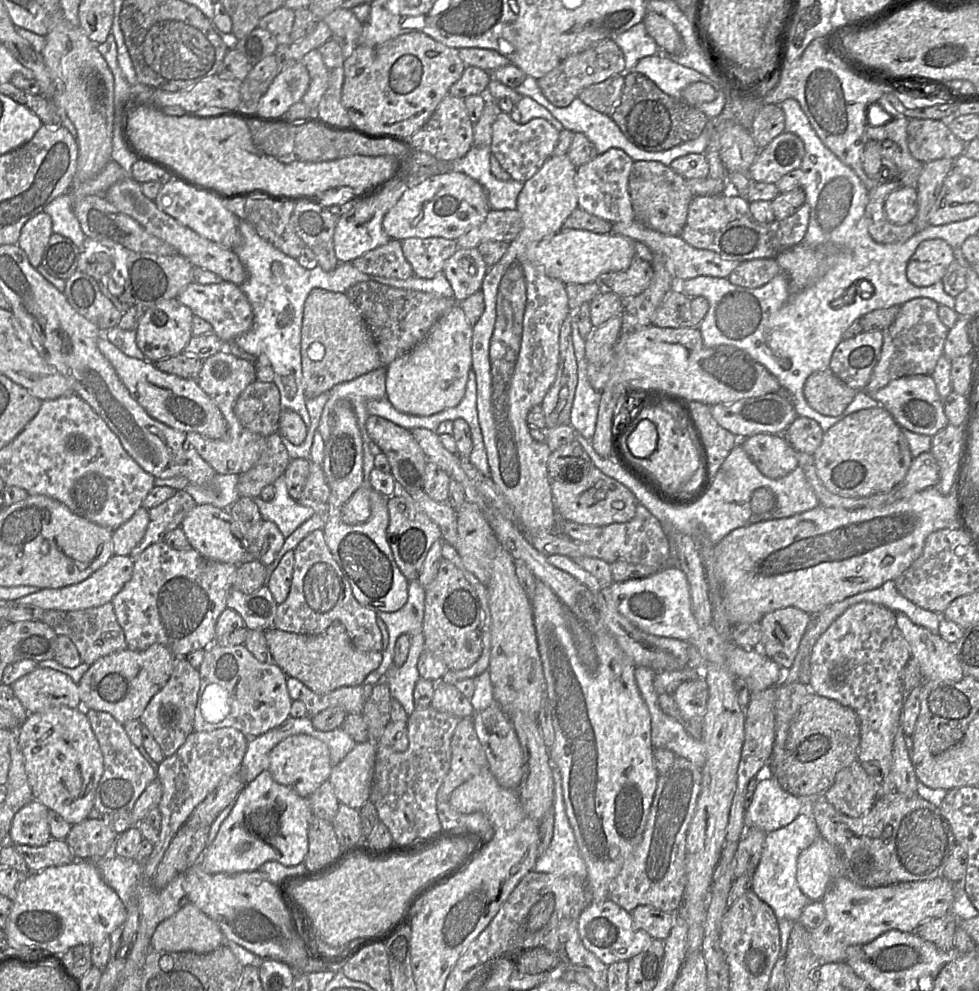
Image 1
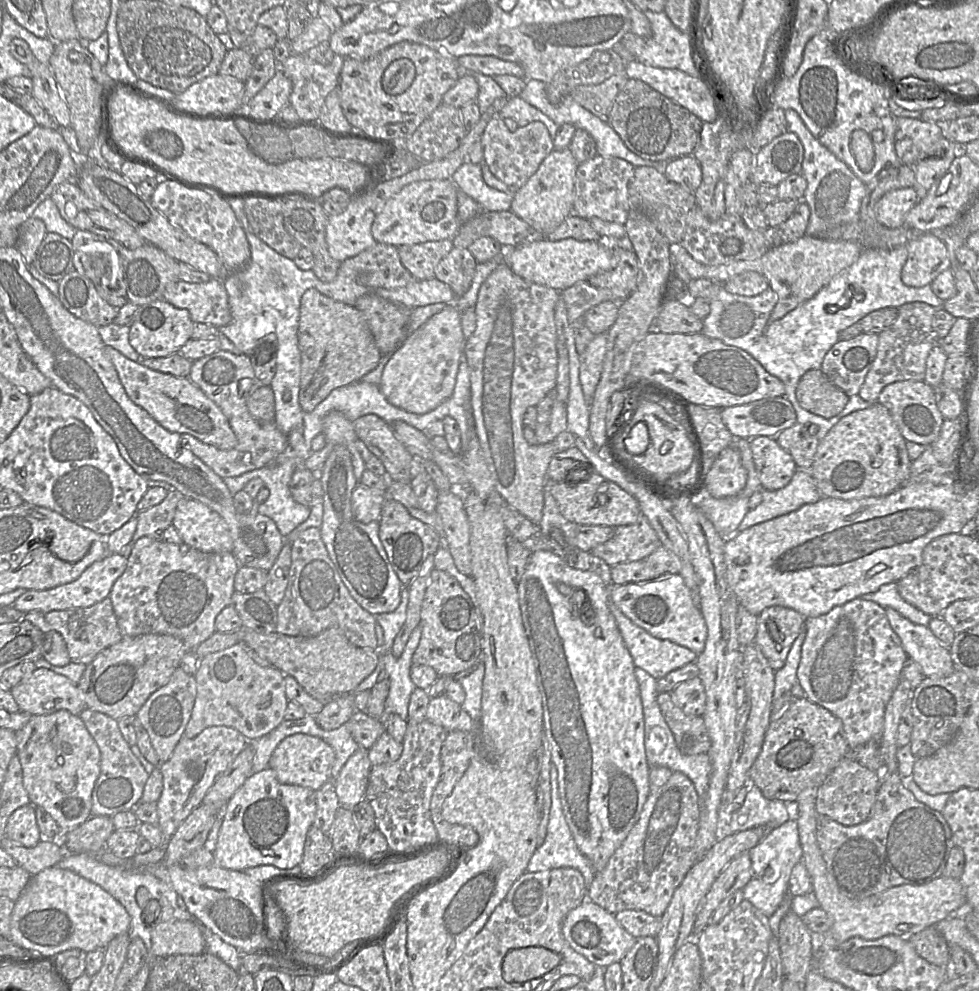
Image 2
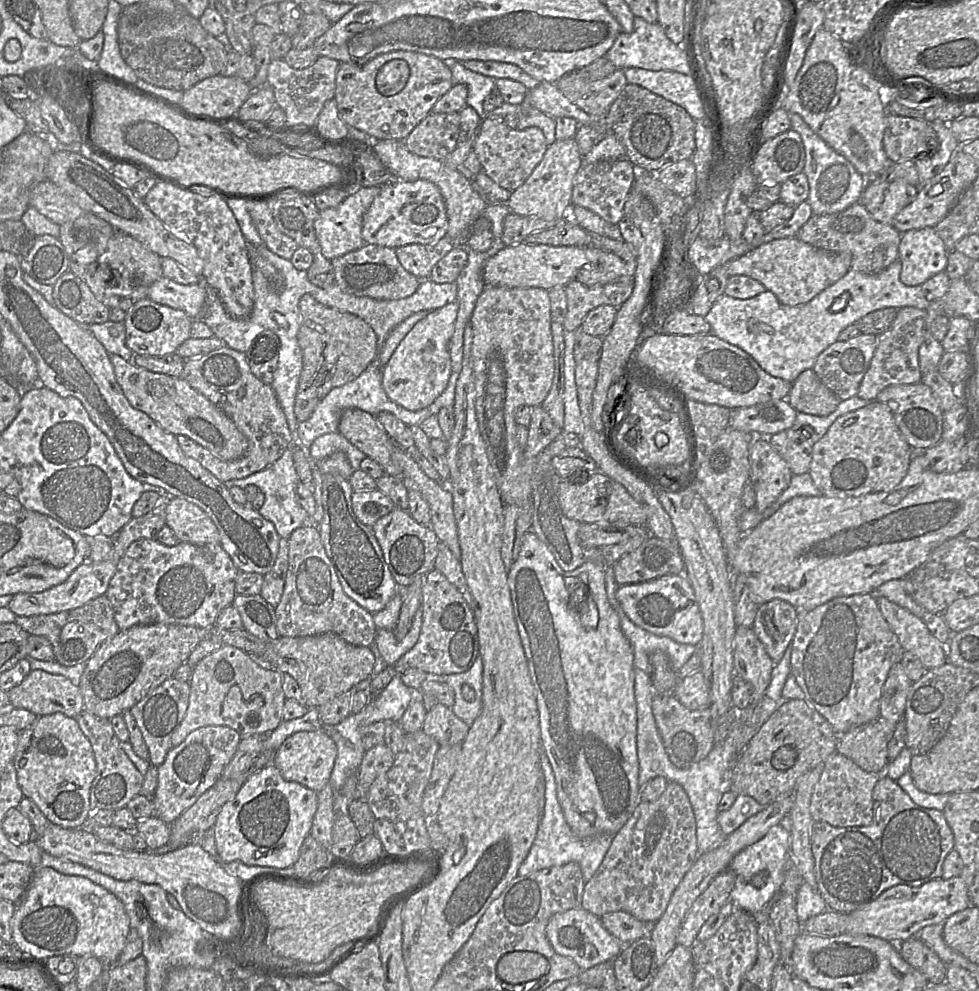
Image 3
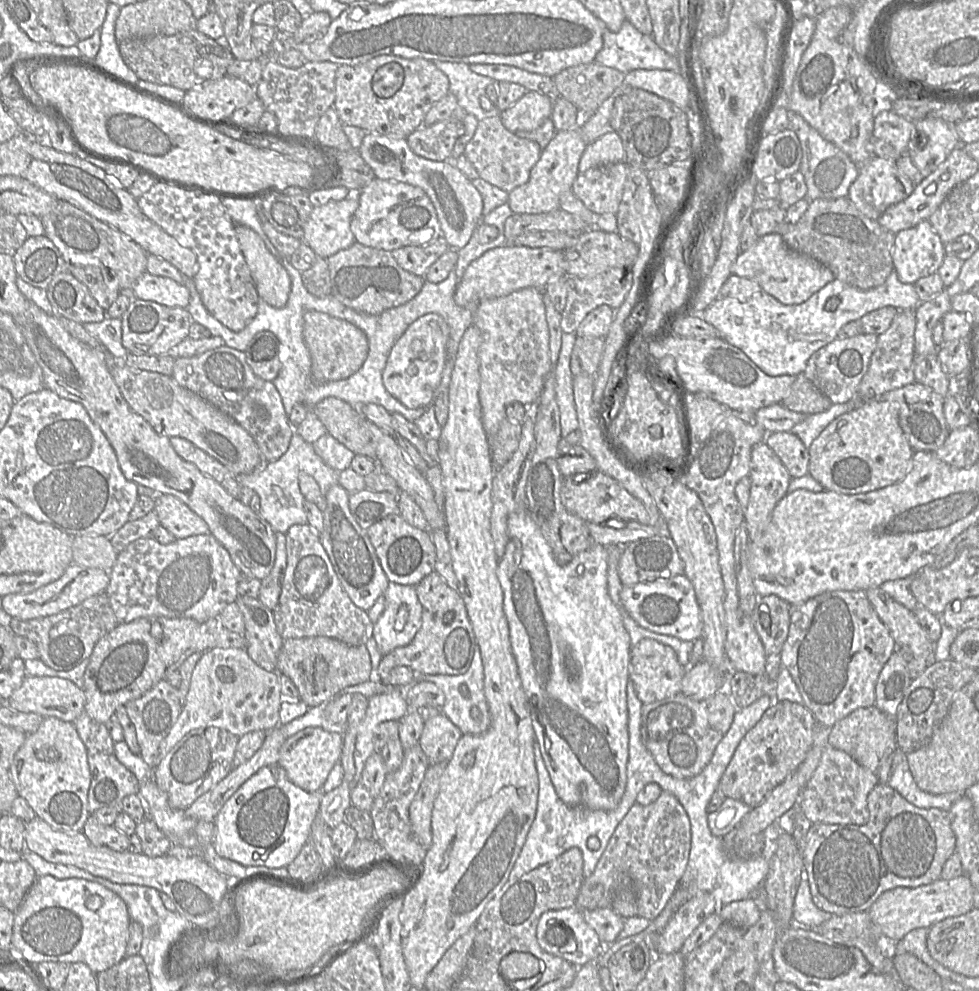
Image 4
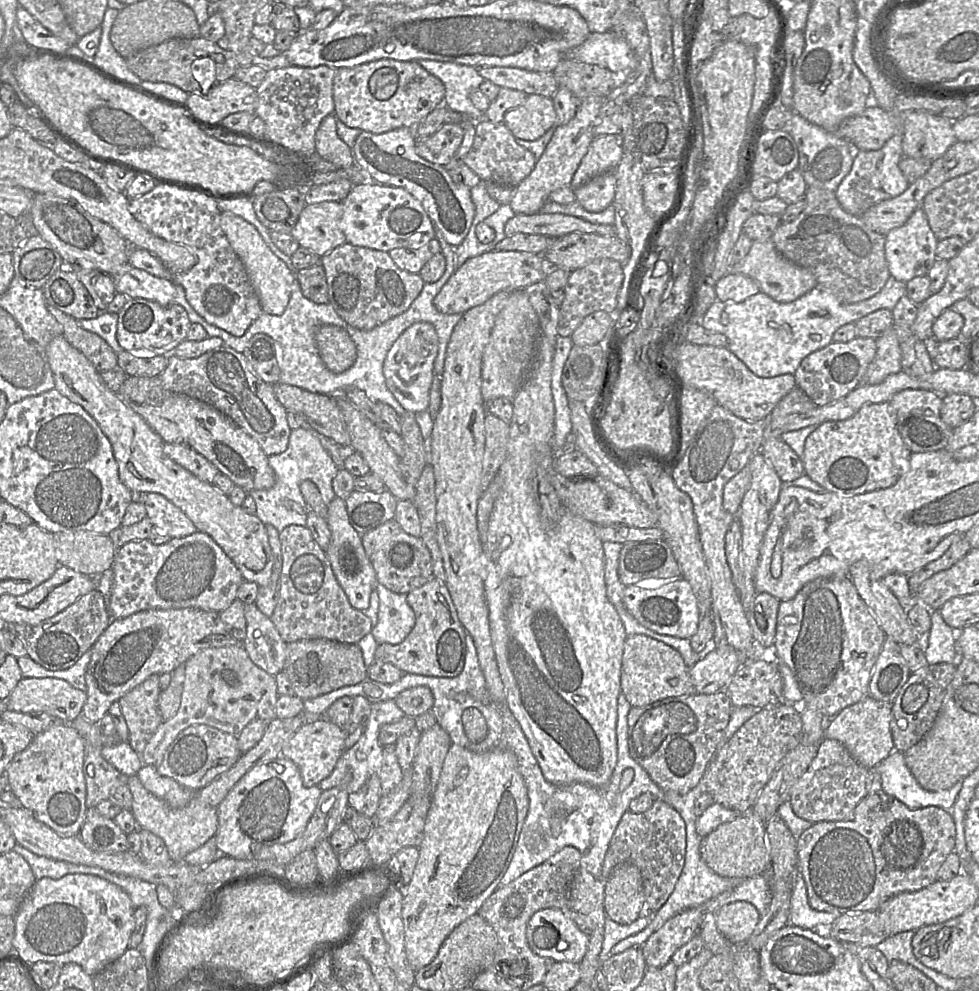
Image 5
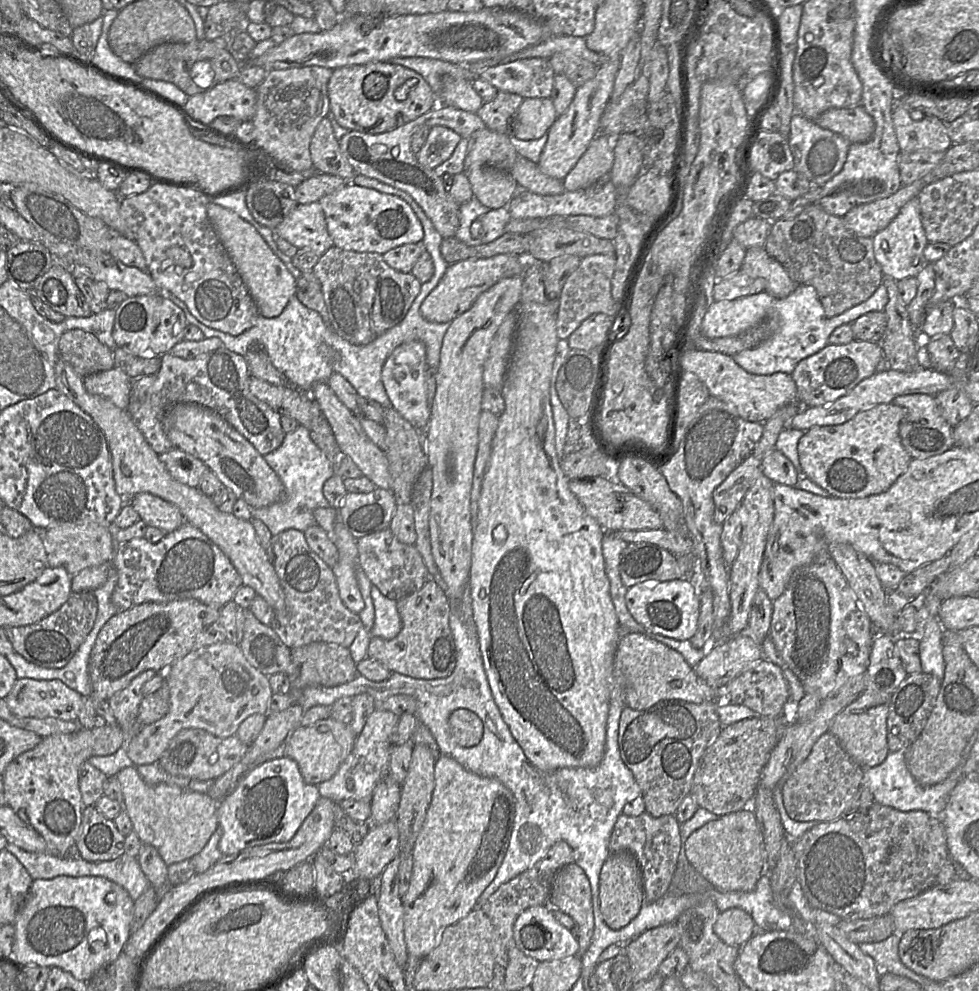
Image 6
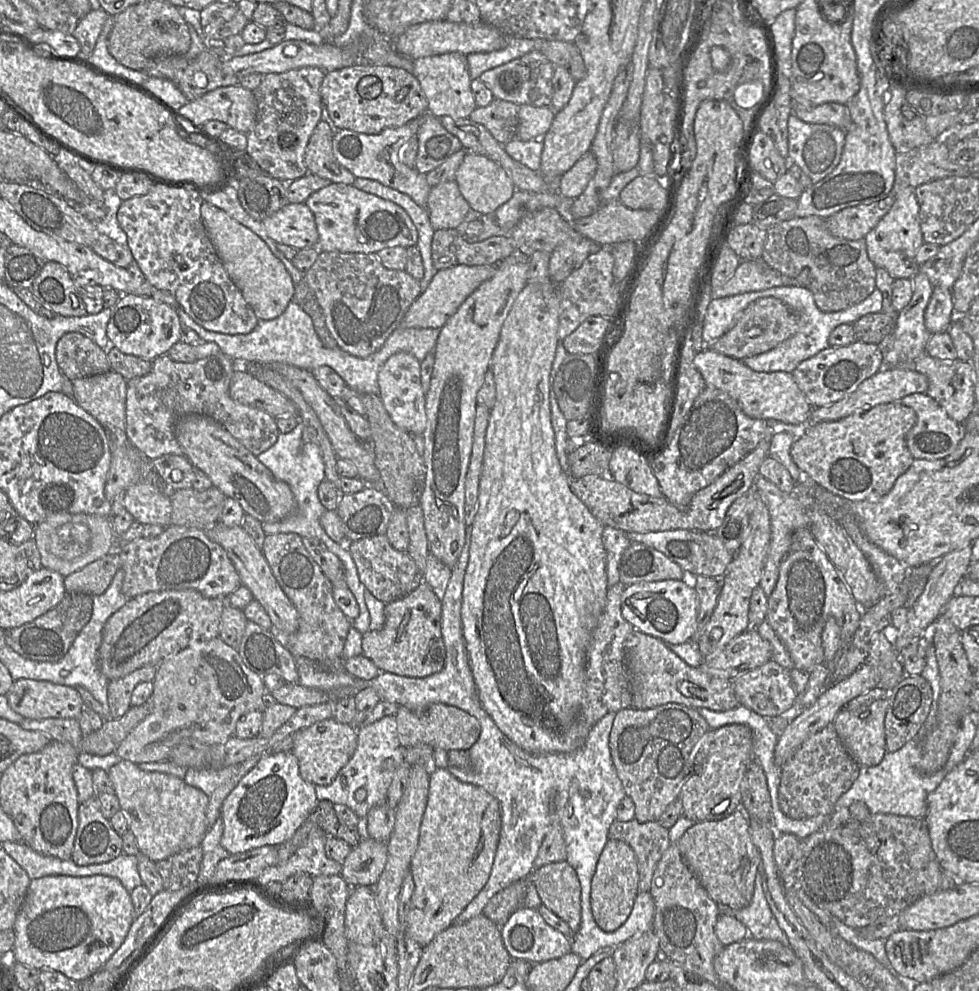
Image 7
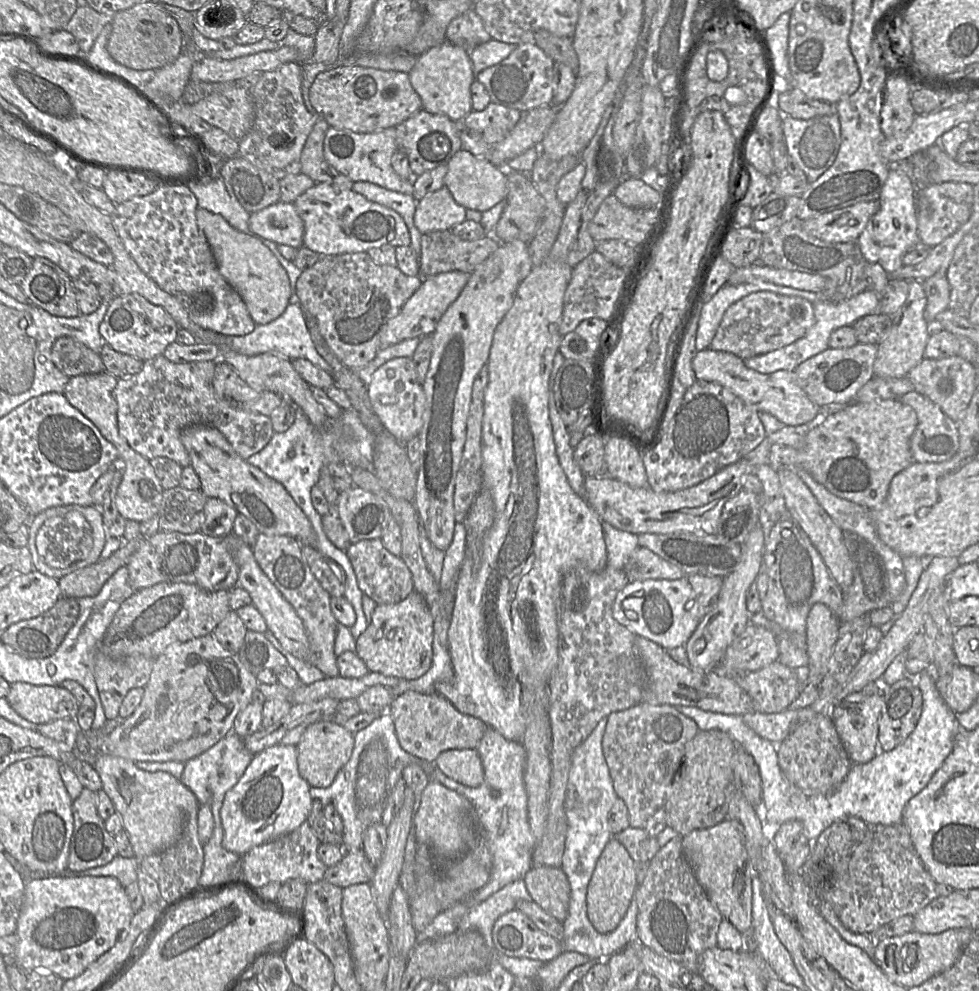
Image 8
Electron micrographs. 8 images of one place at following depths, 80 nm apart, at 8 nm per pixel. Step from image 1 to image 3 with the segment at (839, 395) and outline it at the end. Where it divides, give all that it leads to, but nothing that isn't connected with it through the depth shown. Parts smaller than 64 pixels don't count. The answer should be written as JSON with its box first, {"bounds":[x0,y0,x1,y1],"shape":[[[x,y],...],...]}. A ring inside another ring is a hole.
{"bounds":[787,369,842,416],"shape":[[[807,369],[793,381],[787,401],[797,412],[827,416],[842,400],[818,378],[813,369]]]}

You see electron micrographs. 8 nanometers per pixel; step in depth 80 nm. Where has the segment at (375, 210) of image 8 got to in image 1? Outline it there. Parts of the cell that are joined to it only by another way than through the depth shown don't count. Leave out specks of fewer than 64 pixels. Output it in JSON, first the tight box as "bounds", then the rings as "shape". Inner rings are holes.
{"bounds":[382,172,491,240],"shape":[[[448,172],[424,180],[406,190],[387,212],[382,227],[391,240],[441,237],[457,240],[480,225],[491,211],[486,190],[460,172]]]}

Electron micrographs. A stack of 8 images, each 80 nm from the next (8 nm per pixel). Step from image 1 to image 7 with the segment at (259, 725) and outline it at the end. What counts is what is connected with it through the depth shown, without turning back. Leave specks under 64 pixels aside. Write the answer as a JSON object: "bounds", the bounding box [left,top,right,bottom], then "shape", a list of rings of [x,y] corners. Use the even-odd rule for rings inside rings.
{"bounds":[115,638,267,764],"shape":[[[220,638],[194,643],[157,666],[152,681],[153,692],[146,701],[149,715],[141,721],[119,744],[115,753],[135,764],[169,760],[172,749],[183,739],[194,739],[202,744],[224,744],[234,735],[236,723],[244,714],[266,709],[263,695],[267,689],[263,677],[250,670],[242,661],[237,649]]]}

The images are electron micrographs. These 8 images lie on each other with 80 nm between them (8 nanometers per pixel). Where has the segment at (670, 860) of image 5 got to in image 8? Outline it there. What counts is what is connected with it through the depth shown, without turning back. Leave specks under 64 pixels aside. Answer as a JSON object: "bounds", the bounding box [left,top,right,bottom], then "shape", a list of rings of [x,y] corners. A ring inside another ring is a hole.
{"bounds":[611,826,661,884],"shape":[[[629,826],[618,834],[611,835],[611,838],[619,841],[628,851],[634,862],[637,883],[640,884],[647,874],[651,860],[661,848],[656,836],[649,835],[644,828]]]}

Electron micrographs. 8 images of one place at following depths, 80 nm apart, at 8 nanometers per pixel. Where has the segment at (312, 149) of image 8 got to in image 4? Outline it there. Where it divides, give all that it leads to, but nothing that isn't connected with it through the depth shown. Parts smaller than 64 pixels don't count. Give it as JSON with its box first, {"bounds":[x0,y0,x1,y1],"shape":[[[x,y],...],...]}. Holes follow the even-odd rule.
{"bounds":[315,107,352,152],"shape":[[[330,107],[319,119],[315,136],[321,144],[333,148],[336,152],[351,151],[352,146],[343,131],[343,122],[340,120],[334,107]]]}

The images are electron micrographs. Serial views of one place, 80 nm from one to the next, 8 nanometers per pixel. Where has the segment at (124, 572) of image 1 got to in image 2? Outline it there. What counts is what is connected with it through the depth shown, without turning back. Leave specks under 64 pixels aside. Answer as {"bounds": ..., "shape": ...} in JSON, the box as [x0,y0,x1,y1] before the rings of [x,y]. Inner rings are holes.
{"bounds":[13,554,127,614],"shape":[[[107,554],[103,559],[90,565],[75,581],[49,590],[28,590],[13,603],[13,607],[26,614],[90,607],[105,598],[109,598],[115,581],[123,574],[126,566],[127,558],[124,556]]]}

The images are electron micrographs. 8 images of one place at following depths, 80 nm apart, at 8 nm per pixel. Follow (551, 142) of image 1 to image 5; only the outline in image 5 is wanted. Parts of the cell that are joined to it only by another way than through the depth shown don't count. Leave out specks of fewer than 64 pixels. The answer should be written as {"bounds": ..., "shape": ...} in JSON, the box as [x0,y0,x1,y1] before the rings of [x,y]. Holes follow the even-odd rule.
{"bounds":[464,119,537,187],"shape":[[[487,119],[476,121],[473,144],[464,157],[464,163],[479,176],[483,182],[516,187],[533,170],[537,159],[534,154],[520,146],[504,123],[494,123]]]}

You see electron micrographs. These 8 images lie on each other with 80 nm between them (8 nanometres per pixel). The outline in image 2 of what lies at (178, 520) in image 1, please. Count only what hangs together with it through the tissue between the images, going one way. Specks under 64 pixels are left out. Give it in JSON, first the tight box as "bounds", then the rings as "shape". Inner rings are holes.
{"bounds":[119,489,185,558],"shape":[[[171,489],[161,503],[137,512],[137,528],[133,538],[119,554],[128,558],[135,543],[142,537],[162,539],[163,531],[172,525],[177,505],[183,498],[185,497],[179,491]]]}

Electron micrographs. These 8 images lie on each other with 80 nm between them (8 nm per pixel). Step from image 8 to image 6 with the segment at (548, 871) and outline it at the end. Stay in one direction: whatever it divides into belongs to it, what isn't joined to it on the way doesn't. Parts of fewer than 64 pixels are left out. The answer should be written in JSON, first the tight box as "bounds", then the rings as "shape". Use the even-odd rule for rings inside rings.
{"bounds":[548,863,594,956],"shape":[[[575,863],[562,867],[554,876],[548,905],[570,916],[576,925],[577,956],[585,953],[594,929],[594,912],[589,879]]]}

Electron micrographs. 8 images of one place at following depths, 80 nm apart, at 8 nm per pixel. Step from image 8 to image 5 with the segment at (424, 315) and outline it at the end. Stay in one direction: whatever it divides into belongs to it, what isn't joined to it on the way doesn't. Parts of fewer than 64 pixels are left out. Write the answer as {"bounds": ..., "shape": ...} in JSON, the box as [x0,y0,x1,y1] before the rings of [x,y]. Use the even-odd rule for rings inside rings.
{"bounds":[434,250,554,314],"shape":[[[492,250],[468,259],[456,268],[434,298],[435,308],[443,314],[463,314],[483,304],[498,292],[525,289],[527,286],[544,281],[554,267],[543,254],[519,251]]]}

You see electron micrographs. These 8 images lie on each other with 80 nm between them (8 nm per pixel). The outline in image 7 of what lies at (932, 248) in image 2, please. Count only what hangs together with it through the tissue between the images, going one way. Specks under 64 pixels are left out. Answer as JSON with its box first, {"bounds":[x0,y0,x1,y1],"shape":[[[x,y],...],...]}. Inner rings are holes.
{"bounds":[864,186,924,280],"shape":[[[894,186],[893,195],[893,206],[865,236],[864,241],[868,257],[877,268],[885,269],[894,280],[912,279],[919,273],[920,265],[915,261],[915,256],[924,243],[919,220],[919,204],[913,187]]]}

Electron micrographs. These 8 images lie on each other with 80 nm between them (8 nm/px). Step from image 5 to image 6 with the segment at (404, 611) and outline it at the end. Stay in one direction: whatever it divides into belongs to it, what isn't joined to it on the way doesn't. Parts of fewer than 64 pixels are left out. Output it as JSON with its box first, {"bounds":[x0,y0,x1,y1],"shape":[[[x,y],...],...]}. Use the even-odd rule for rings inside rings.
{"bounds":[370,585,401,639],"shape":[[[372,585],[370,595],[375,610],[374,624],[370,630],[371,637],[393,639],[401,630],[401,618],[397,611],[397,601],[385,597]]]}

